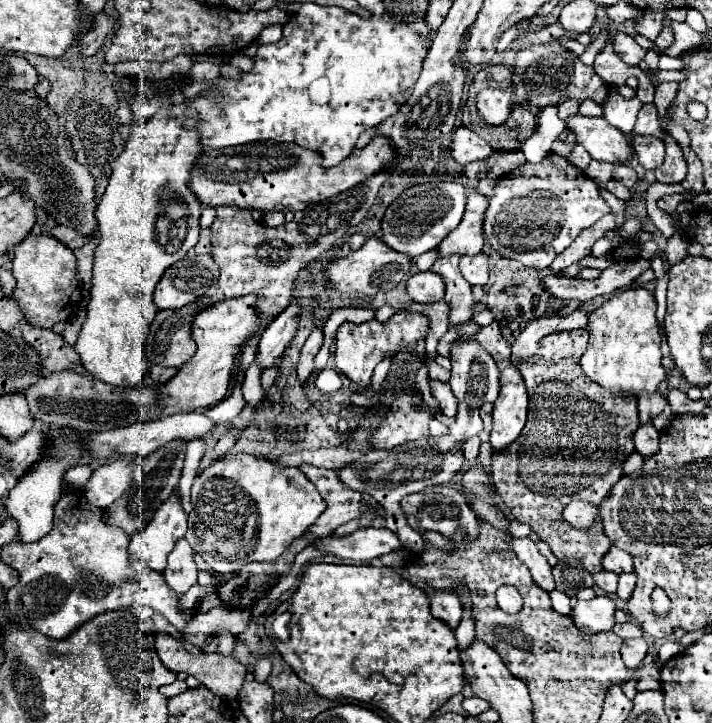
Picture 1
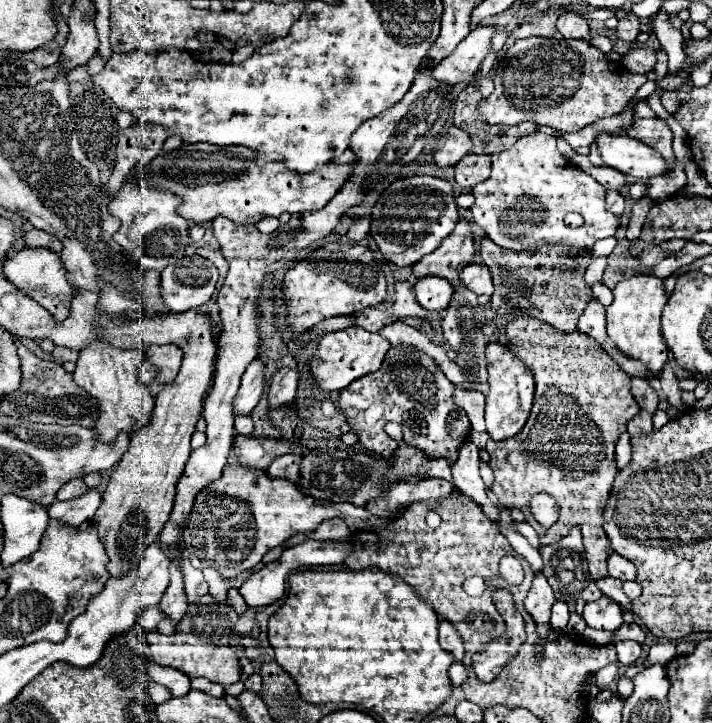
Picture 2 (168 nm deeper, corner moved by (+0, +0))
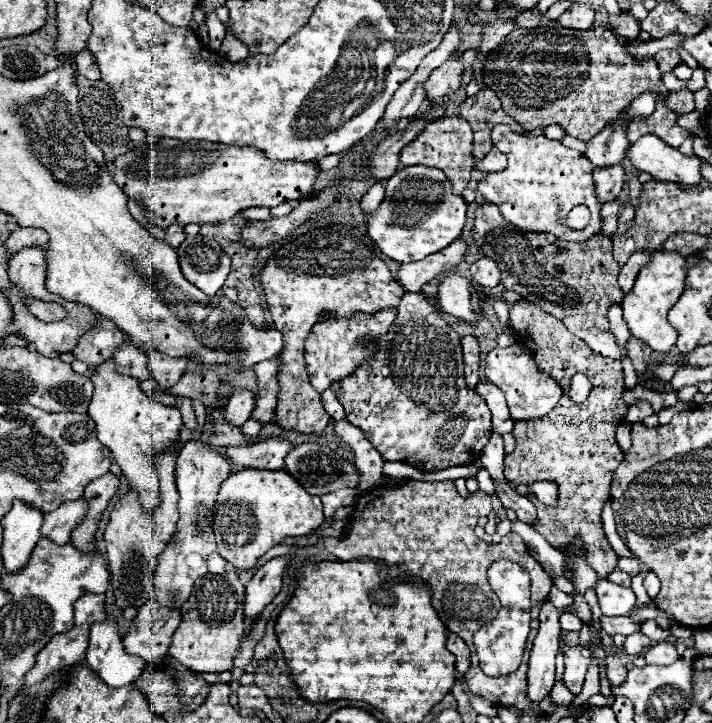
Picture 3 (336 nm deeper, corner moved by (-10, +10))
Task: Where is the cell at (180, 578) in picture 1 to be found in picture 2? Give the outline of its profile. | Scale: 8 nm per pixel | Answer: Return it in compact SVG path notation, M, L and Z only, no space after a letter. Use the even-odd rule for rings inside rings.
M170 564L170 584L160 600L160 612L172 620L172 624L178 624L182 616L186 614L188 602L184 594L184 582L182 582L182 572L178 564Z

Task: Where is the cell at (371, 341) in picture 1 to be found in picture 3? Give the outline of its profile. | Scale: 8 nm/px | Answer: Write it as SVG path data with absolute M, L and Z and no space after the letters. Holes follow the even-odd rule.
M380 310L380 314L352 314L352 318L330 316L328 320L316 324L306 340L306 364L312 386L324 392L332 382L352 374L364 358L372 358L370 354L376 354L378 350L378 338L390 330L394 318L396 310Z

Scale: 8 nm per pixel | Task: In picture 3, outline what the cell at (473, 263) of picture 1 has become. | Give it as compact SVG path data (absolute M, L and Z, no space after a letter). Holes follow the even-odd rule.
M482 256L480 260L476 260L472 266L470 266L470 272L472 272L472 280L476 286L482 286L482 288L494 288L500 284L500 270L498 270L498 264L488 258L488 256Z

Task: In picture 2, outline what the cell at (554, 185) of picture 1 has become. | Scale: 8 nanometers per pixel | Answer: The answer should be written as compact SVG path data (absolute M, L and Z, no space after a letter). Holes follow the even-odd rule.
M532 132L504 150L490 156L492 174L488 180L472 188L476 202L472 204L474 222L498 246L522 252L540 248L542 244L578 244L592 248L596 240L614 236L620 220L604 206L606 190L586 172L568 164L556 148L556 136ZM578 212L584 216L584 226L568 230L564 216Z

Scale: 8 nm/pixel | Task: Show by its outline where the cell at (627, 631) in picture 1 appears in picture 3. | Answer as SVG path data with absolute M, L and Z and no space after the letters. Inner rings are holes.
M646 620L646 622L640 626L640 632L642 632L644 636L648 636L652 642L662 642L662 640L666 640L666 638L670 636L670 632L668 632L668 630L662 630L662 628L656 624L656 620Z

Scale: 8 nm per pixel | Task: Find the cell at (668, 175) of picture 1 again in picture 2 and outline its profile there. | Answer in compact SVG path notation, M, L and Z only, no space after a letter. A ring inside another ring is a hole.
M658 10L652 20L652 30L656 32L662 50L668 54L668 70L676 72L680 70L680 64L684 64L684 52L682 52L682 32L670 22L670 16L664 10Z

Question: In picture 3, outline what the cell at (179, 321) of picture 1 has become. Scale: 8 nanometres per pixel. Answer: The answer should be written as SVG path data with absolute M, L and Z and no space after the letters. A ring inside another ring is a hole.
M148 350L148 368L152 378L160 384L162 390L170 390L186 372L188 358L172 358L158 350Z

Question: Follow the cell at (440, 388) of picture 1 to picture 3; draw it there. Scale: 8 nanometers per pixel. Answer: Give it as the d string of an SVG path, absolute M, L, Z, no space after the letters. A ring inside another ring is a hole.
M406 292L394 324L390 326L388 334L380 338L380 352L368 362L364 362L348 378L348 386L352 388L346 388L344 380L344 390L338 398L346 410L348 422L364 430L364 434L384 460L408 462L424 472L472 464L480 458L480 452L492 434L492 424L490 410L484 398L466 388L462 370L462 348L456 330L452 330L442 320L438 308L426 302L422 294Z

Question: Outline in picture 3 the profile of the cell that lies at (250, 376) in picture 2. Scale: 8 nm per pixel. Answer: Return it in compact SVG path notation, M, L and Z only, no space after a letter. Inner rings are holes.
M238 390L230 396L228 404L226 404L226 418L234 424L234 426L242 426L252 410L256 406L256 396L252 390Z

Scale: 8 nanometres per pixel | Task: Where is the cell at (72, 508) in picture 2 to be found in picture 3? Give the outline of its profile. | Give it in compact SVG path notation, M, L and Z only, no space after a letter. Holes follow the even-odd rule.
M84 498L62 502L54 512L44 516L42 536L50 538L56 544L66 544L72 538L72 530L88 514L88 502Z

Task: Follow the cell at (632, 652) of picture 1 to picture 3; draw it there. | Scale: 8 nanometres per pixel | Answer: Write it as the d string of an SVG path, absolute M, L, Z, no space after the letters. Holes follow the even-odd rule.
M634 632L634 634L626 636L624 650L626 650L626 654L642 654L650 644L652 644L650 638L646 638L642 632Z

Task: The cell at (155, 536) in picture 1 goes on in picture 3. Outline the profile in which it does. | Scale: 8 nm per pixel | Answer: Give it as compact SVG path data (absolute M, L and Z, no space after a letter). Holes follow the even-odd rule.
M104 618L104 622L90 626L88 666L112 688L132 684L146 668L144 660L126 654L122 638L124 634L116 618Z

